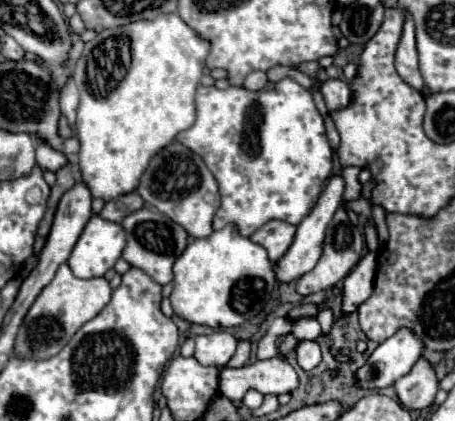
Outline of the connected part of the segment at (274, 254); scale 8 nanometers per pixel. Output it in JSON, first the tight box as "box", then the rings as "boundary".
{"box":[250,219,296,263],"boundary":[[[274,219],[274,221],[264,223],[258,231],[254,231],[250,235],[250,239],[254,243],[262,245],[268,251],[268,259],[272,263],[276,263],[286,253],[286,249],[290,247],[290,243],[294,239],[294,231],[296,231],[294,225]]]}

